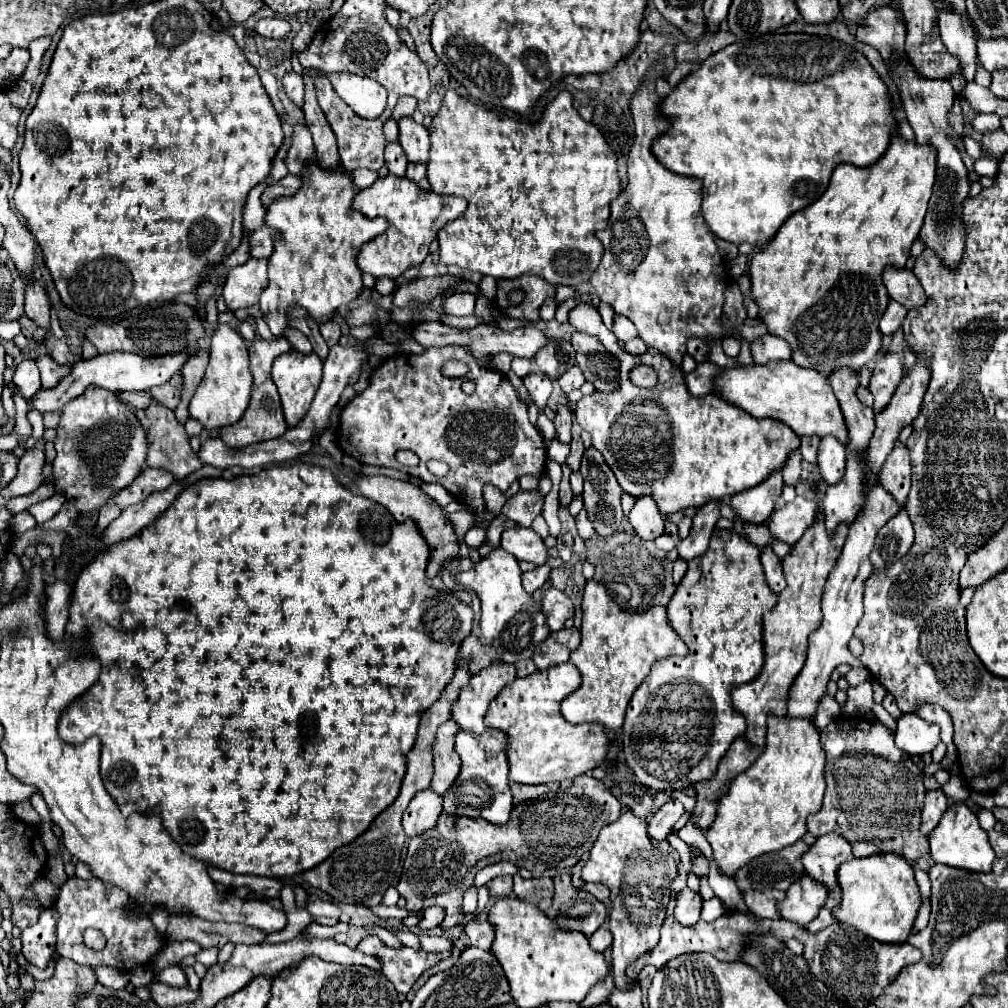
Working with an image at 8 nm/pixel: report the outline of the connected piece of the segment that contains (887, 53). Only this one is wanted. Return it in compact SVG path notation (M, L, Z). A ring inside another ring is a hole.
M890 6L872 10L856 30L856 40L876 48L882 54L884 62L890 60L894 50L898 54L904 54L904 38L906 26Z

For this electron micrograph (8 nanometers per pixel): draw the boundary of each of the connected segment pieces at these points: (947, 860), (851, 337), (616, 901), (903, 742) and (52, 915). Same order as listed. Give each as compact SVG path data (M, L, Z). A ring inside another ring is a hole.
M956 802L944 812L940 826L936 826L936 830L928 836L928 840L930 840L930 856L934 862L974 872L990 872L992 868L994 850L988 842L988 834L980 828L976 814L964 802Z
M892 134L890 146L872 166L856 168L852 164L838 164L826 192L814 204L792 214L772 242L754 254L750 280L752 294L760 306L760 318L770 334L784 338L792 346L792 360L798 366L828 376L834 368L842 366L860 370L876 356L882 344L878 322L890 300L882 282L882 270L888 264L904 268L910 258L910 246L920 234L928 212L934 178L936 152L930 146L920 146L900 134Z
M632 812L622 814L616 822L612 822L612 826L604 826L604 830L600 830L600 834L598 834L598 838L590 850L590 858L582 868L582 880L584 882L602 882L610 888L610 906L612 906L612 910L610 910L610 932L614 936L612 972L614 972L616 988L620 988L620 990L626 990L628 982L630 982L626 978L626 966L634 958L652 950L658 944L660 926L662 926L662 920L666 916L666 906L670 900L670 884L678 872L672 856L668 852L664 852L662 846L648 836L646 826L648 826L646 820L636 818Z
M904 714L896 728L896 746L910 756L930 754L940 744L940 728L914 714Z
M44 908L36 924L22 932L22 954L36 968L46 968L56 952L56 910Z

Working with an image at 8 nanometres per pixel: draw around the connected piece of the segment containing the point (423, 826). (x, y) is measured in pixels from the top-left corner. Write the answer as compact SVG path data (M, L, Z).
M422 790L412 798L402 816L402 828L408 838L424 834L436 826L438 816L442 814L442 798L432 790Z

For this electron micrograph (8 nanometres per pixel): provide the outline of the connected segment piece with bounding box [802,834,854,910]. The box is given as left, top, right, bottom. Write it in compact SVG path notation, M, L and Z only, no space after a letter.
M824 834L816 838L816 842L810 846L810 850L802 856L802 864L806 872L828 886L828 902L824 908L834 908L840 902L840 892L836 884L836 870L842 862L852 860L850 842L846 838L840 838L840 834Z

